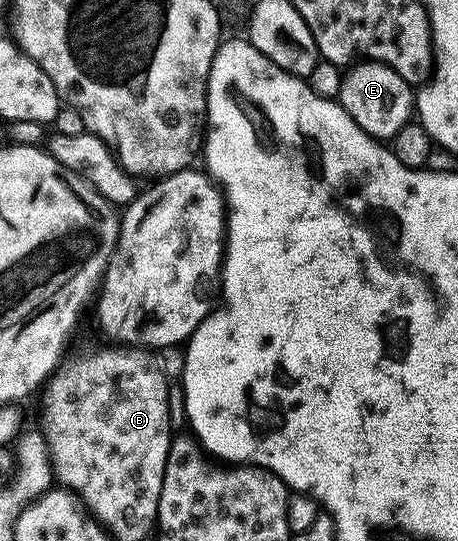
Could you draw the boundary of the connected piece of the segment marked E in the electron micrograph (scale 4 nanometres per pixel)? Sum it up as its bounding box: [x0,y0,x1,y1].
[337,60,415,143]

